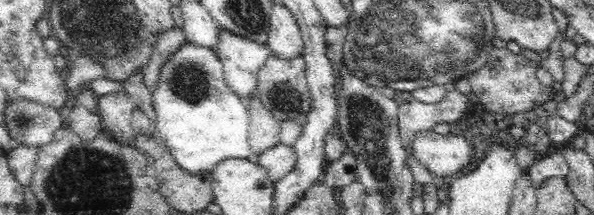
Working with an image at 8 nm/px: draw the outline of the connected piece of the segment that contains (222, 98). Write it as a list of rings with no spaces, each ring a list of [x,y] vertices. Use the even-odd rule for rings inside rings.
[[[191,43],[183,45],[163,66],[159,86],[152,94],[152,105],[158,117],[156,127],[164,138],[170,155],[185,173],[198,175],[211,172],[218,162],[225,159],[252,159],[248,141],[250,125],[248,106],[243,104],[227,86],[223,64],[215,52]]]

